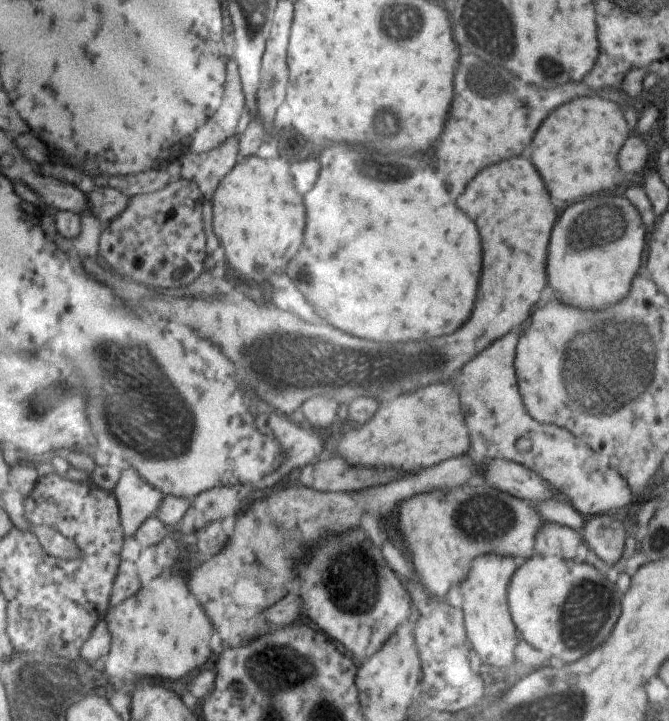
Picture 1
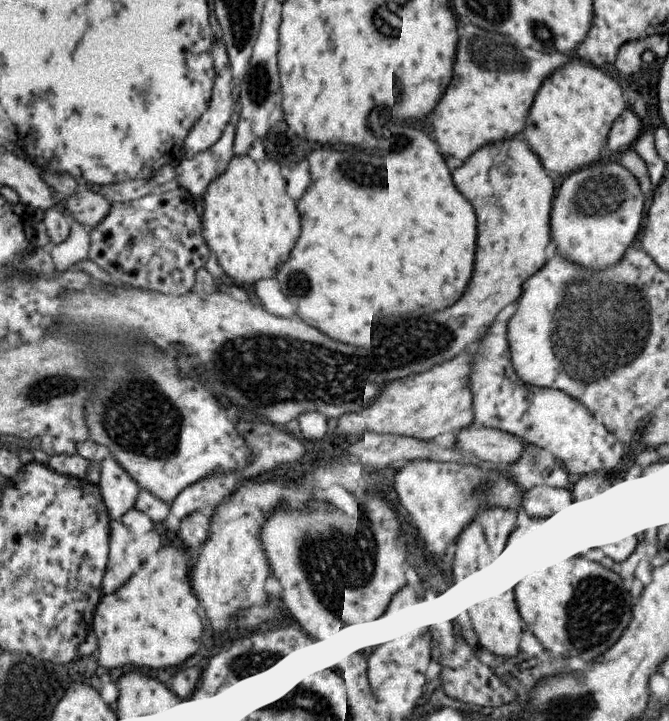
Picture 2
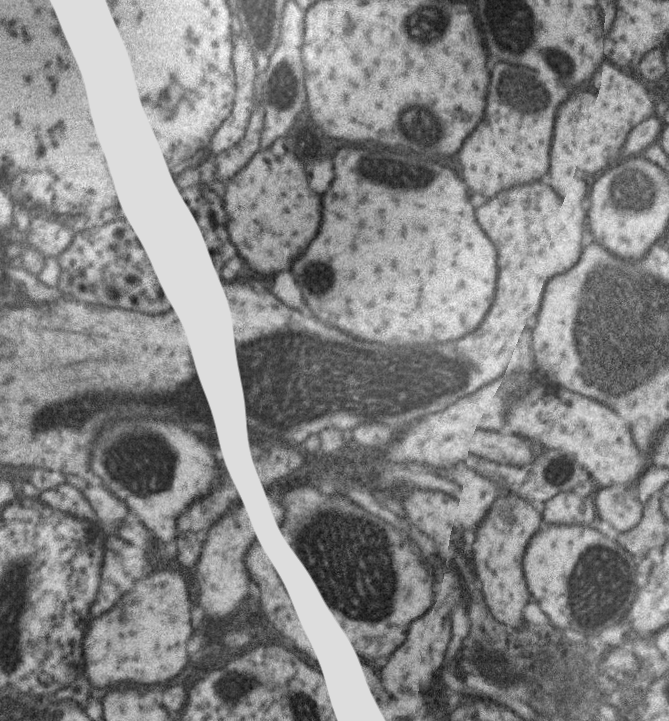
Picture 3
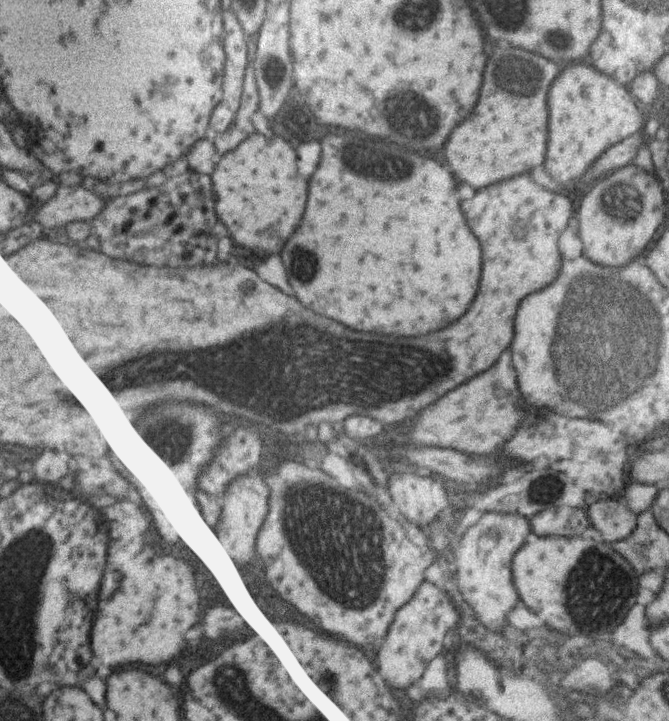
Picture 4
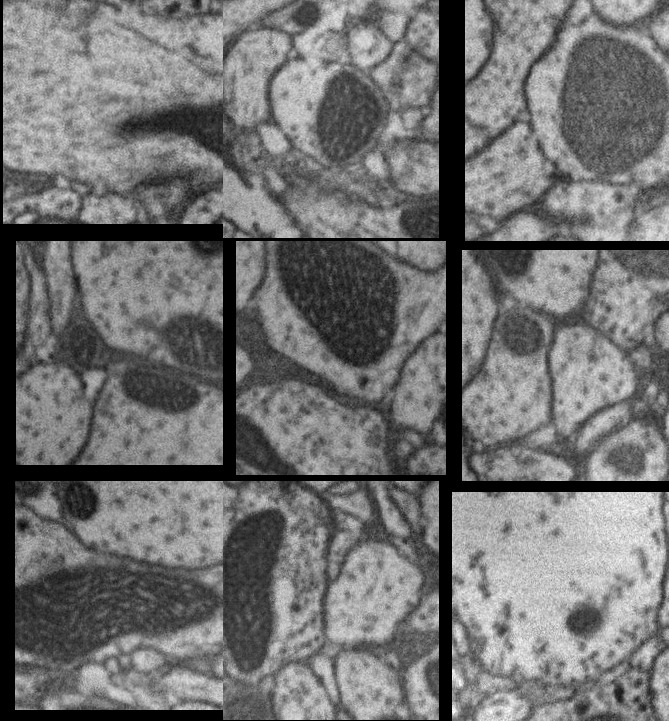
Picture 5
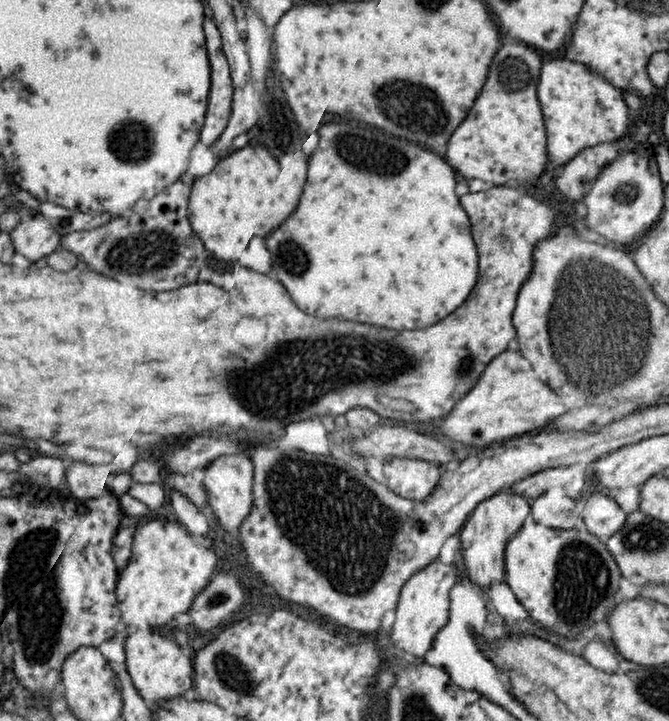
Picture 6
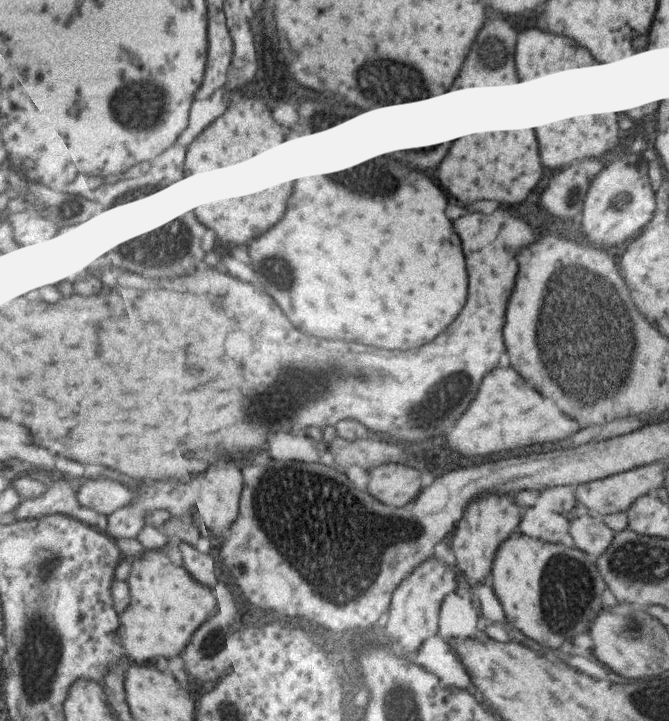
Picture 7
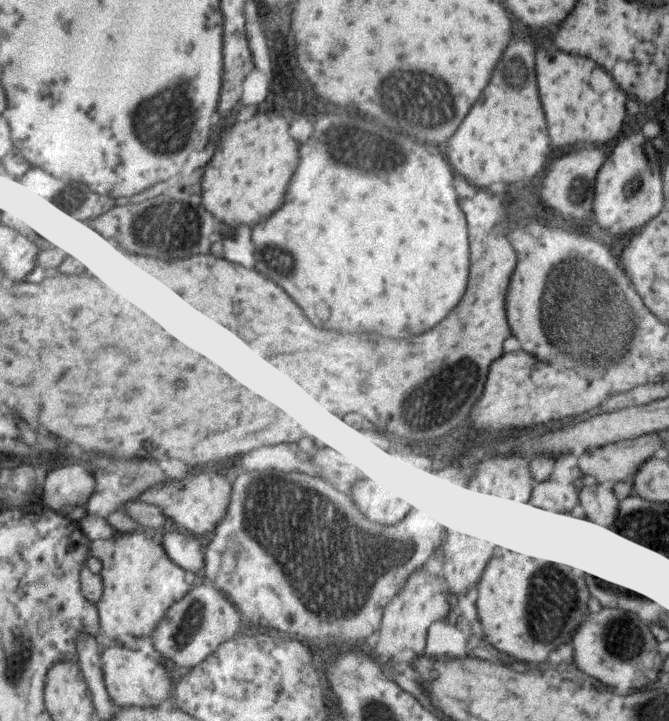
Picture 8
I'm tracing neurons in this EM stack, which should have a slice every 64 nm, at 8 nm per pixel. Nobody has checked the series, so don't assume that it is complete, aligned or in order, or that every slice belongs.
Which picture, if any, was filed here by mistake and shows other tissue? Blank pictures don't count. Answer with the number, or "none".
none

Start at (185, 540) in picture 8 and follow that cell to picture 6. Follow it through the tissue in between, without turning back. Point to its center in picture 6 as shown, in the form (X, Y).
(197, 522)

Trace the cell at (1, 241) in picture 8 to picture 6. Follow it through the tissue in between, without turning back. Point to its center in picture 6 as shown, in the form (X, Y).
(33, 239)

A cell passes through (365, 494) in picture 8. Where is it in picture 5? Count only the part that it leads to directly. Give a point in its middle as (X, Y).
(419, 246)

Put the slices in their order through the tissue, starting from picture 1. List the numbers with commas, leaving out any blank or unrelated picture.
1, 2, 3, 4, 5, 6, 7, 8

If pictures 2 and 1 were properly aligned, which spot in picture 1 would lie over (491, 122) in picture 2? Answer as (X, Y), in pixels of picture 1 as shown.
(495, 152)

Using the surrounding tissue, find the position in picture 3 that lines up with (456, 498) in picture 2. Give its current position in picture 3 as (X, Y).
(479, 501)

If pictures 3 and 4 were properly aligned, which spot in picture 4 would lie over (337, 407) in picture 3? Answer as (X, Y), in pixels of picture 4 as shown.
(330, 395)

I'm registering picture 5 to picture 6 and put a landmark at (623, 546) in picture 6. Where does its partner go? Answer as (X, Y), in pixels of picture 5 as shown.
(385, 76)

